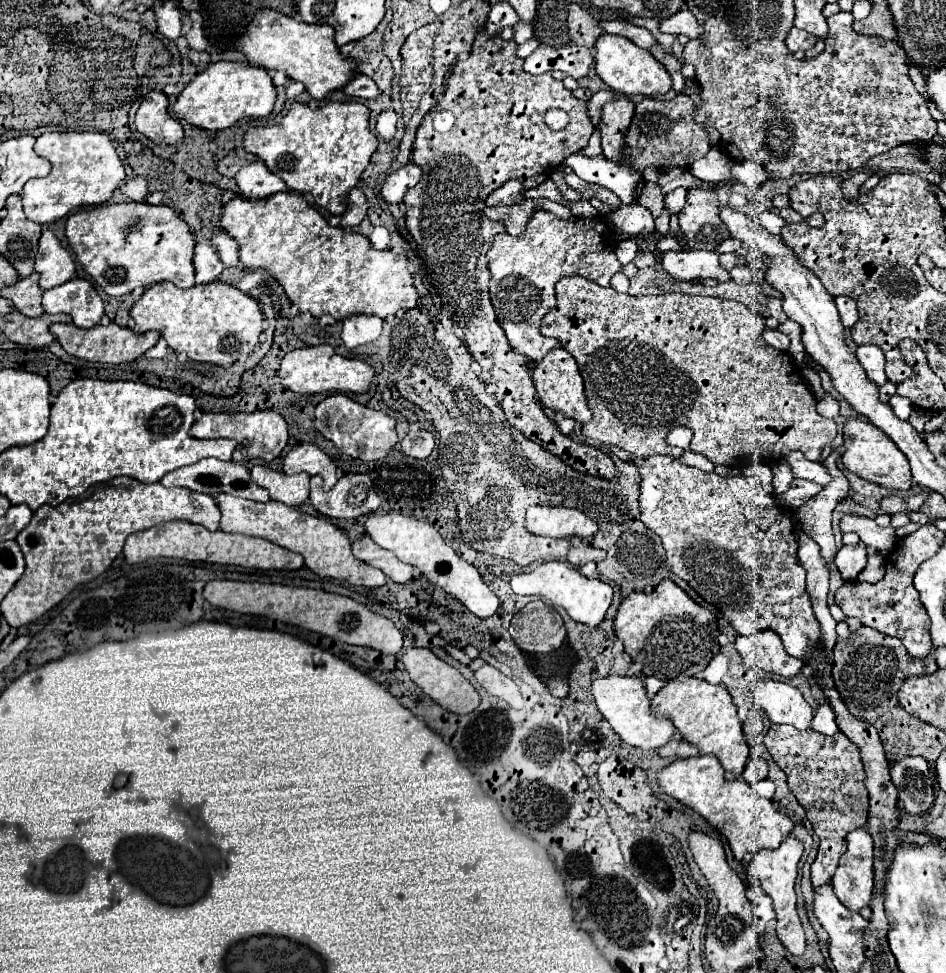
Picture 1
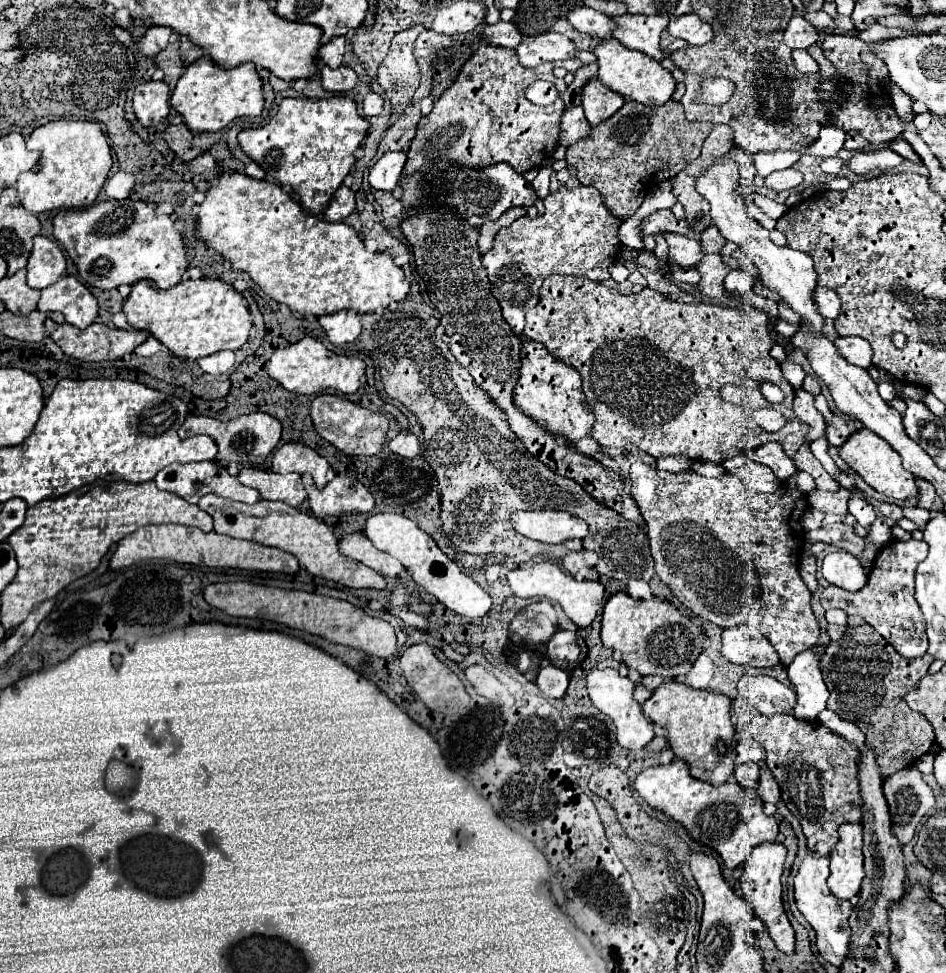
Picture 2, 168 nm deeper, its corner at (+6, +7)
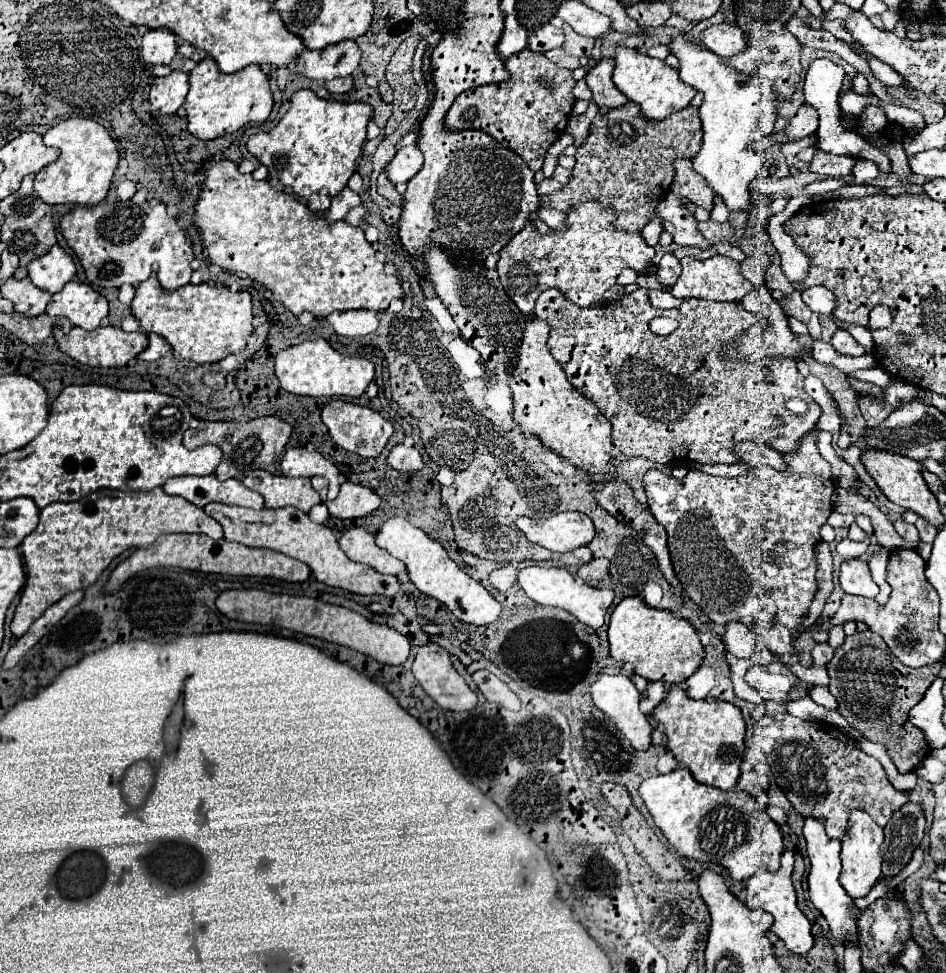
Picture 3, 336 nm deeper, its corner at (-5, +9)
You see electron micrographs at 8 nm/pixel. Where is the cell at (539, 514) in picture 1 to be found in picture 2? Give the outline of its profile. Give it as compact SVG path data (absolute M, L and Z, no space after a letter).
M514 511L512 527L534 541L558 545L568 539L584 539L588 533L586 521L566 511Z

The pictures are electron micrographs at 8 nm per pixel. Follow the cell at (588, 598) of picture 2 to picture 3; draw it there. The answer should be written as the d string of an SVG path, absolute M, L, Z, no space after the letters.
M525 567L519 571L519 585L521 589L527 593L529 599L533 599L539 605L547 605L547 607L561 607L565 611L569 611L571 615L575 615L583 625L589 625L593 629L603 625L605 613L609 609L609 605L613 603L613 591L611 589L599 589L599 587L591 587L579 579L575 579L567 569L559 569L559 567Z

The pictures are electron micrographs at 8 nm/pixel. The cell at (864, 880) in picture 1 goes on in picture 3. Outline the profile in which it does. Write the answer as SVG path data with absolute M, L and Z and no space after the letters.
M851 811L849 815L849 829L845 837L841 839L843 849L841 849L841 885L843 889L853 897L865 897L873 883L881 877L881 843L883 843L883 829L863 811Z

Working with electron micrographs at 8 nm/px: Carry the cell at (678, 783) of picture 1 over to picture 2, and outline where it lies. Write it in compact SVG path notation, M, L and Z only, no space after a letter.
M680 759L662 767L644 769L636 777L634 789L652 809L680 823L694 841L714 849L724 859L728 869L744 865L754 847L774 841L778 835L776 819L764 813L764 803L756 793L746 791L736 781L712 787L706 781L694 779L688 771L688 765Z

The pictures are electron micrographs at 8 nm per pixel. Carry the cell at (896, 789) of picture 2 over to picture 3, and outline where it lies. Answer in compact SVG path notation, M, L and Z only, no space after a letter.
M907 801L901 809L893 811L885 825L885 843L881 847L883 873L881 877L897 875L919 847L925 833L925 815L919 803Z

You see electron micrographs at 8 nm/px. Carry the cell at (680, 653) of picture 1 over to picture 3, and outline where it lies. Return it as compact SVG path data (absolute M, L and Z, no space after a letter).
M625 597L611 613L609 645L615 661L629 661L637 675L647 681L683 683L697 671L703 661L703 645L697 629L683 617L675 617L667 609L653 609L641 597Z

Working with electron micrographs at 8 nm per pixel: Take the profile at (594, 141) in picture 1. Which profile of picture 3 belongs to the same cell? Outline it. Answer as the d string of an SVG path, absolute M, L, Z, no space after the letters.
M585 201L565 213L567 227L553 229L541 235L527 223L501 251L497 271L505 293L513 299L519 311L533 315L537 297L549 287L561 287L562 293L580 307L589 307L603 299L603 293L617 283L621 269L631 267L643 271L651 265L655 249L649 247L641 233L627 233L615 227L615 211L599 201Z

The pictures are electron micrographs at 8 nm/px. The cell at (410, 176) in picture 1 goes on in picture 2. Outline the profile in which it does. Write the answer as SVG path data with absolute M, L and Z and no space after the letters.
M392 151L384 153L374 167L370 169L368 181L372 189L382 189L382 191L394 191L398 181L402 179L402 169L406 163L406 153L404 151Z

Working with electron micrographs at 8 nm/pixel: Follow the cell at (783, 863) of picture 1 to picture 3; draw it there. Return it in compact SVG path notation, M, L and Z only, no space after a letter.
M785 851L781 855L781 867L775 873L769 871L759 871L757 875L753 875L747 883L747 905L751 909L763 909L769 911L775 921L773 927L770 928L791 953L797 955L805 955L809 953L809 949L813 947L813 937L811 937L811 923L807 921L807 917L799 911L797 903L795 903L795 889L791 883L791 873L793 873L793 851Z

